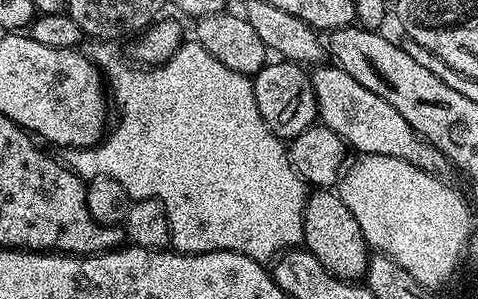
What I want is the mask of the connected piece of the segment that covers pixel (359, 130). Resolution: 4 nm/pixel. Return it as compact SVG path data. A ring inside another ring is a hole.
M319 64L310 71L311 87L319 109L317 118L324 126L337 132L352 151L360 155L397 156L422 170L439 172L445 166L443 154L406 122L405 117L379 95L362 87L336 64Z

